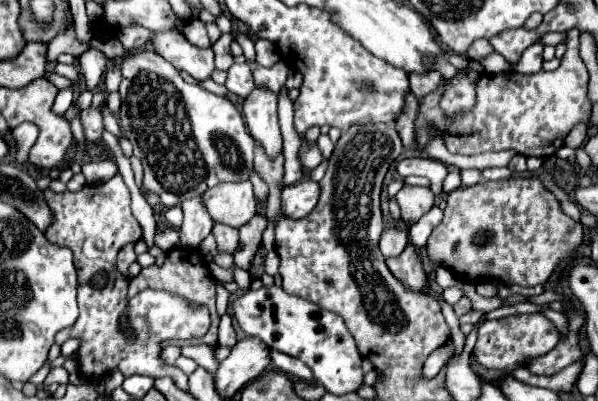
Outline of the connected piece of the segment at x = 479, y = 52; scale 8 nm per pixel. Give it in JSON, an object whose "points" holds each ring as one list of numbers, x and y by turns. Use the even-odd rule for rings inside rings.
{"points":[[477,40,477,42,473,42,473,46,469,48,467,56,473,58,473,60,483,60,483,58,487,58,487,56,493,54,493,52,495,52,495,50,493,50,493,46,489,44,489,40]]}

